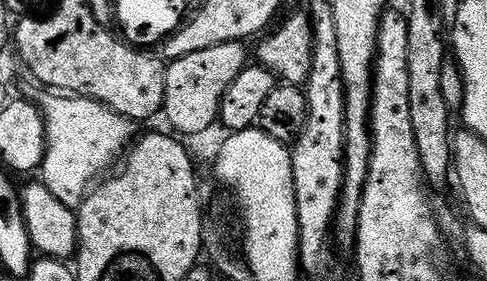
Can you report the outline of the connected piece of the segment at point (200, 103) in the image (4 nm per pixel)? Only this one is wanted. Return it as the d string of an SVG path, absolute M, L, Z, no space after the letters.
M228 40L227 42L219 42L215 46L203 46L203 50L191 50L191 54L183 54L166 63L161 107L163 117L165 116L166 122L170 124L168 127L174 133L188 138L198 133L199 130L206 129L213 120L217 119L217 107L223 98L223 90L227 90L227 86L231 86L231 78L235 78L235 74L239 74L239 70L244 68L247 63L245 46L242 41Z

